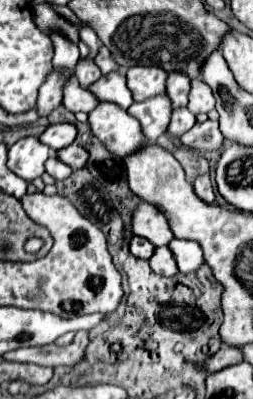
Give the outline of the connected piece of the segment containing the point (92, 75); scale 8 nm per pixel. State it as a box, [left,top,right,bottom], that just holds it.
[75,59,101,89]

